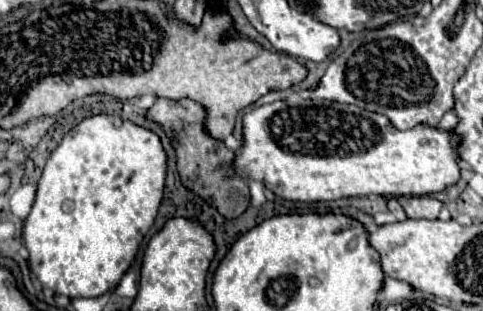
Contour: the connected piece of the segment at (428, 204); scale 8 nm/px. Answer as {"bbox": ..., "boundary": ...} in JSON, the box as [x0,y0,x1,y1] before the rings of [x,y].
{"bbox":[398,197,442,219],"boundary":[[[398,197],[398,203],[404,207],[410,219],[436,219],[440,215],[442,203],[434,197]]]}

